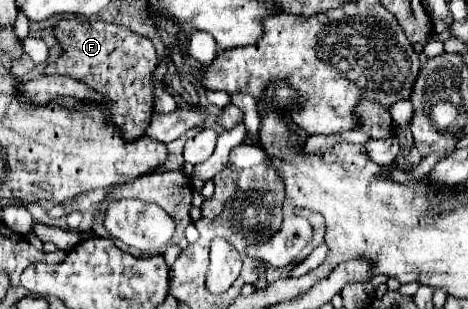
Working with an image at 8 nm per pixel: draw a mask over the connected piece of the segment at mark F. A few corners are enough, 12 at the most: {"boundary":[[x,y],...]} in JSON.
{"boundary":[[61,19],[45,73],[109,99],[125,141],[151,123],[159,61],[125,25]]}

